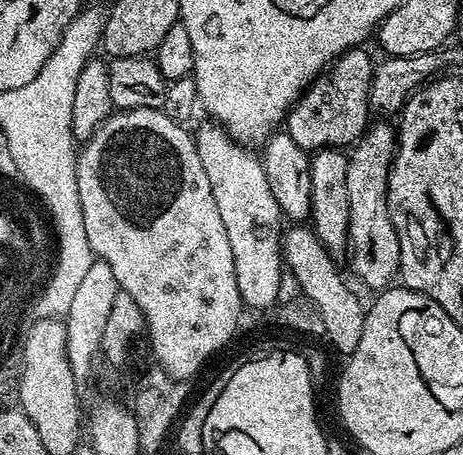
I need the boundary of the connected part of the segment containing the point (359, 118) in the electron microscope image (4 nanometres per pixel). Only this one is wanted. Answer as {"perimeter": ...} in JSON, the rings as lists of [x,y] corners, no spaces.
{"perimeter":[[[365,47],[348,49],[321,76],[313,80],[296,105],[289,110],[283,129],[291,135],[291,139],[295,139],[295,143],[299,143],[301,149],[341,149],[352,146],[365,134],[371,124],[369,92],[375,64],[367,50]]]}

